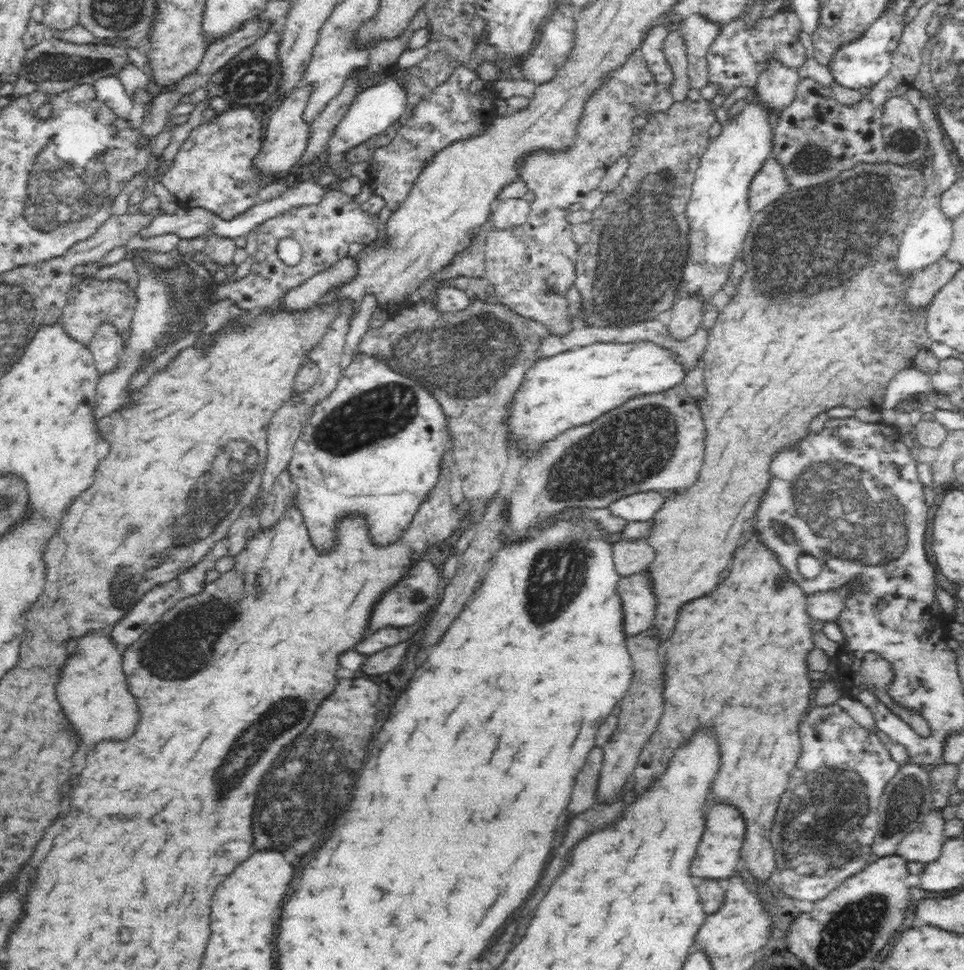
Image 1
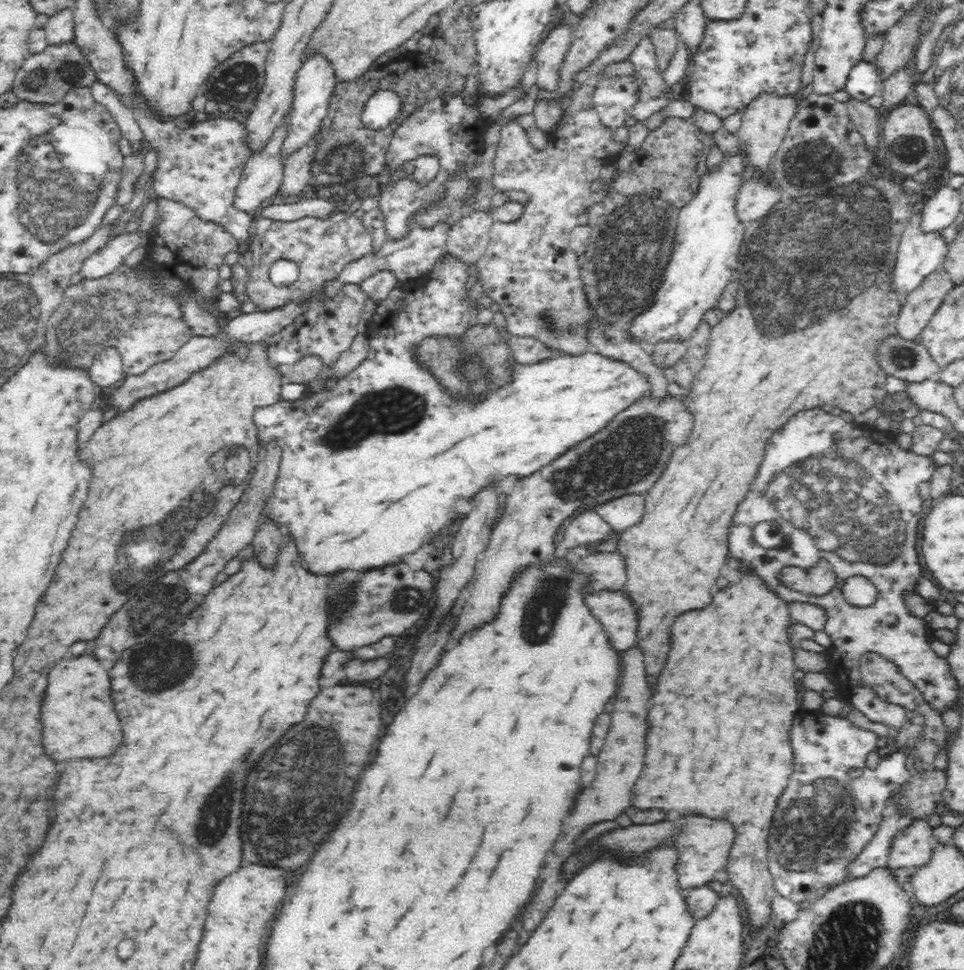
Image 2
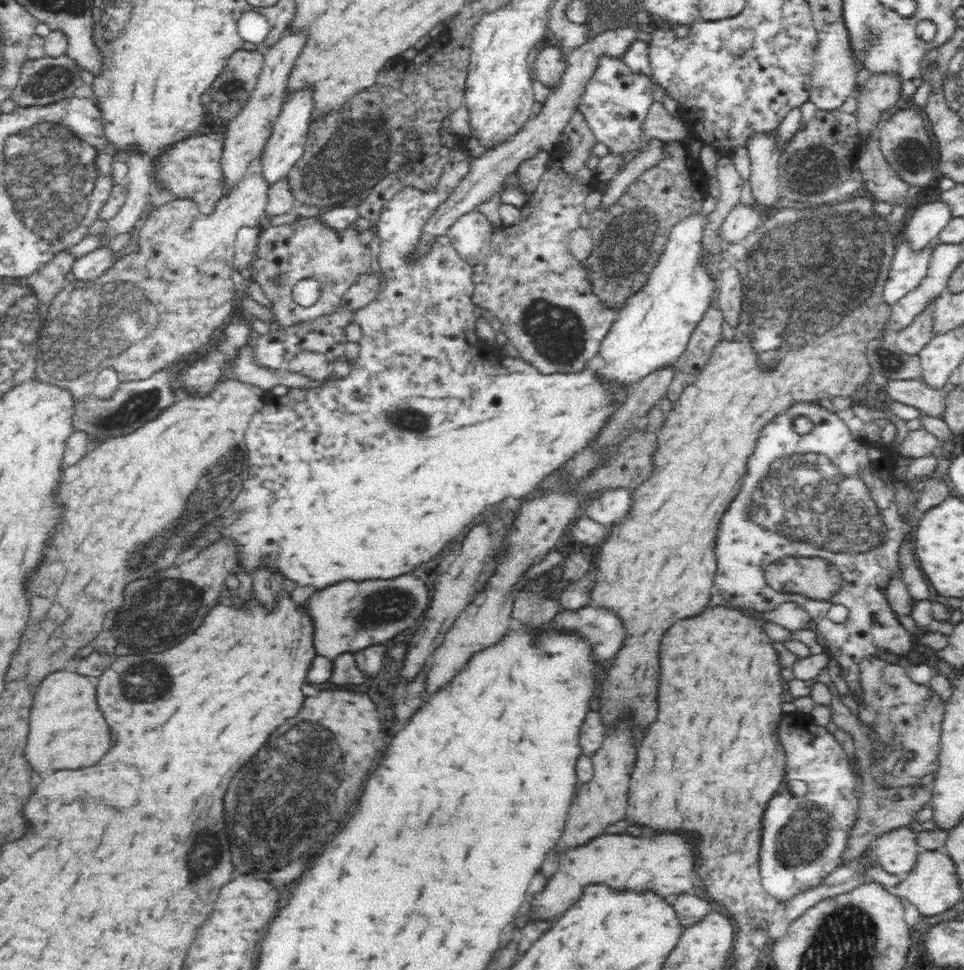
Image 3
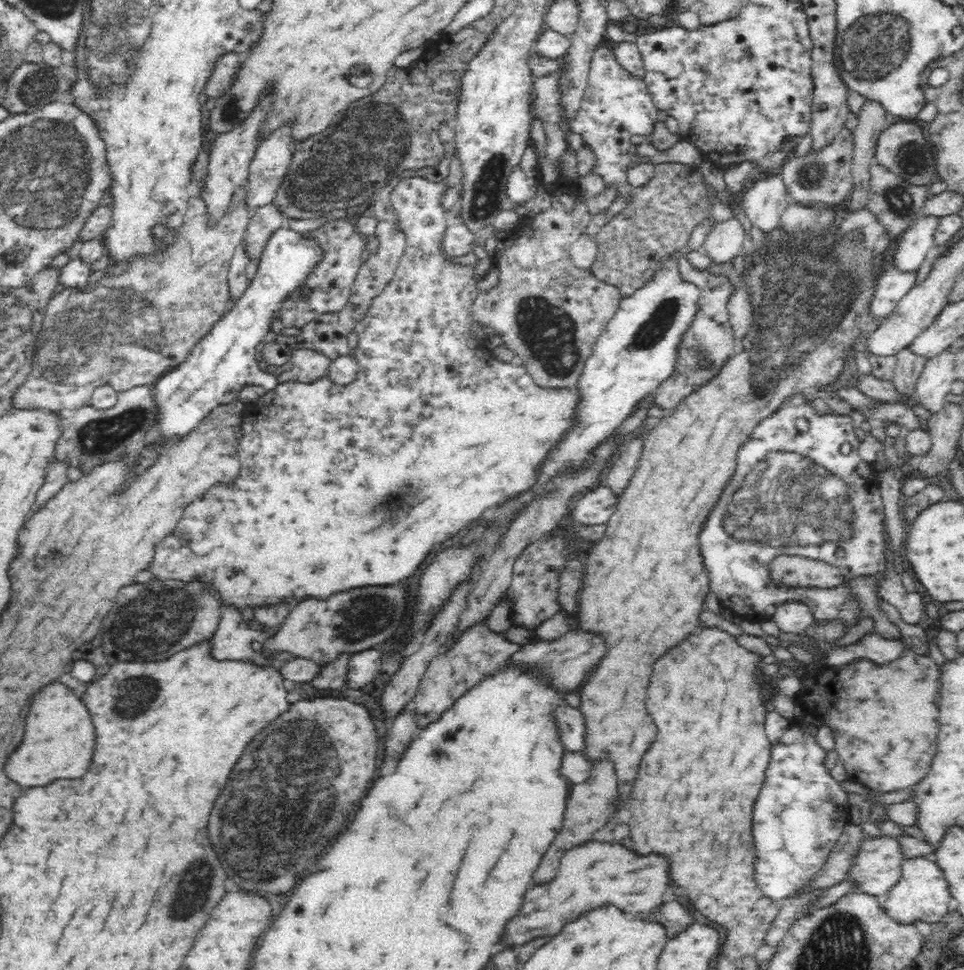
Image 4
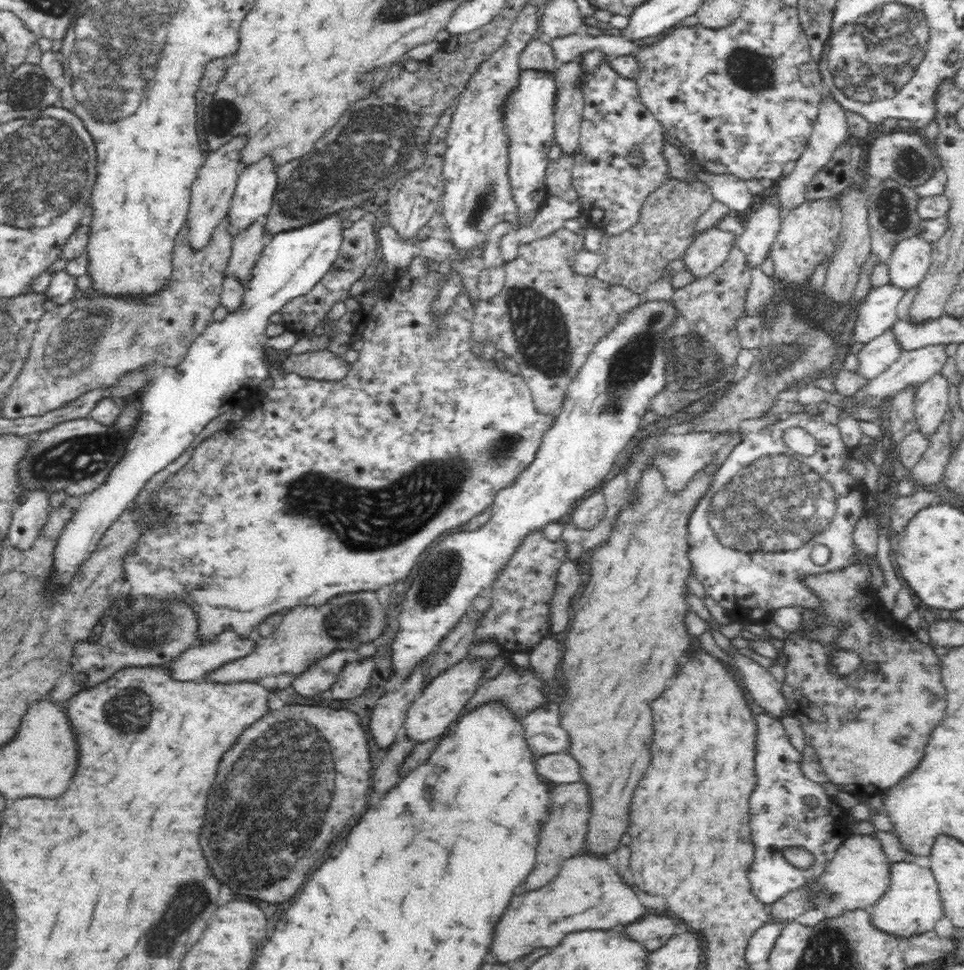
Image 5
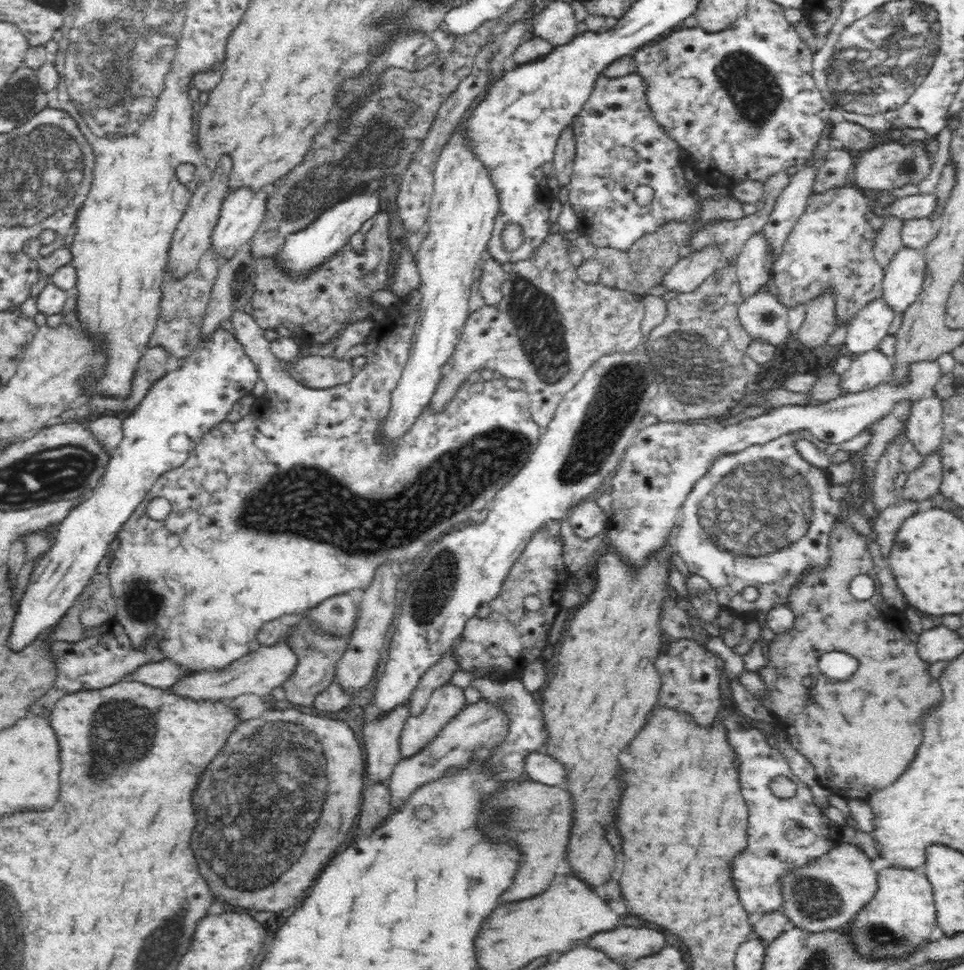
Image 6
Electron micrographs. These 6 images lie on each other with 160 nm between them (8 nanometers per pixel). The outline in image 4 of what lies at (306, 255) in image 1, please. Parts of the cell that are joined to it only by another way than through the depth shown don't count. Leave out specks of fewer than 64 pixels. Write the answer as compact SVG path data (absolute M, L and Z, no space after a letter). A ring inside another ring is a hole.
M352 218L329 221L304 235L318 248L319 261L308 271L308 276L300 286L301 289L310 287L314 292L306 302L299 299L296 293L298 288L282 299L278 310L279 320L286 328L302 328L321 315L345 311L353 295L353 283L362 264L362 251L366 245L366 238L354 227Z

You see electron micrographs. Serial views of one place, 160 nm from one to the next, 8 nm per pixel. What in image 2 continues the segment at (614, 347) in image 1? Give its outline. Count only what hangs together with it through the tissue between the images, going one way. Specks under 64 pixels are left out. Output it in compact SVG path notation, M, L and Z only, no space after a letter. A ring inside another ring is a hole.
M447 253L442 260L436 262L436 265L430 270L426 277L417 277L408 281L399 281L394 287L389 296L380 301L372 314L369 322L369 332L371 334L370 351L367 357L356 367L353 368L346 376L338 380L338 384L332 390L320 391L318 393L308 391L300 399L294 401L280 400L276 404L271 404L262 407L256 414L258 425L258 439L264 445L270 439L276 439L282 445L282 464L278 474L278 480L275 490L272 492L272 498L266 504L266 508L262 512L262 519L270 518L278 524L278 526L288 526L292 530L292 534L298 540L298 550L304 554L304 560L308 564L308 568L312 572L336 572L342 568L366 568L366 566L382 566L388 560L394 560L402 554L410 554L414 552L422 538L428 536L430 532L434 532L436 528L442 528L444 524L448 524L448 506L458 498L458 496L472 496L474 492L478 492L482 486L486 486L492 478L500 480L509 475L515 475L517 478L529 475L531 472L546 466L551 460L554 460L559 454L566 452L573 444L579 440L584 440L586 437L592 436L598 432L606 423L614 418L619 412L628 408L634 401L648 395L652 390L650 378L644 372L638 372L632 364L624 362L624 360L616 360L610 356L604 356L598 351L586 351L579 355L561 354L556 356L545 356L541 361L535 364L518 364L514 370L514 380L510 384L506 384L506 388L494 390L490 392L482 402L478 404L466 402L458 402L458 398L452 398L446 390L443 390L441 384L434 380L434 377L426 368L419 366L412 357L412 346L417 341L418 344L424 337L432 334L442 336L443 334L460 334L464 327L474 320L475 311L470 307L470 303L466 301L467 290L465 284L468 281L470 272L468 265L464 261L451 256ZM370 470L384 470L384 474L364 474Z

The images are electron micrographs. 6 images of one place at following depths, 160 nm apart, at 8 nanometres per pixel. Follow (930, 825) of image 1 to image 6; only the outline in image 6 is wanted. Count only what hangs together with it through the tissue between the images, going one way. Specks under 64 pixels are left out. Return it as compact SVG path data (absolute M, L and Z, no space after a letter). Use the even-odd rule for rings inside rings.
M841 842L828 854L782 878L782 889L784 889L782 909L792 918L790 921L794 922L796 927L804 927L810 932L834 930L834 928L850 922L876 896L878 874L879 872L872 866L872 859L868 858L868 854L860 846Z

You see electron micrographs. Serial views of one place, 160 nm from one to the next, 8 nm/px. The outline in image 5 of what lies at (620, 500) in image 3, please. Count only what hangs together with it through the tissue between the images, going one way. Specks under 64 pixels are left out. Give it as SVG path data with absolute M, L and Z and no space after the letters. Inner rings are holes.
M600 489L593 494L582 497L574 510L571 511L571 522L578 528L591 529L596 527L606 517L606 499Z

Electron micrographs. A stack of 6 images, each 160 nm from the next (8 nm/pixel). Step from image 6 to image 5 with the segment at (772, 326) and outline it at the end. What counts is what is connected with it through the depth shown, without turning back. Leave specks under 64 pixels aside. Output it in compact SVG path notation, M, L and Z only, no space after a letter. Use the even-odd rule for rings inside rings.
M760 265L751 268L751 288L746 298L745 312L750 315L760 315L769 307L772 299L776 299L777 283L766 276L760 269Z

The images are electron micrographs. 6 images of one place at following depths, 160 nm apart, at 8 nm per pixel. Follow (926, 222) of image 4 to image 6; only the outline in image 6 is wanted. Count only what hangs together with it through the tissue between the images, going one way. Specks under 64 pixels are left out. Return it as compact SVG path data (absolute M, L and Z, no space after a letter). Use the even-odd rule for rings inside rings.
M903 246L884 269L882 297L896 314L903 314L922 293L926 277L924 251Z

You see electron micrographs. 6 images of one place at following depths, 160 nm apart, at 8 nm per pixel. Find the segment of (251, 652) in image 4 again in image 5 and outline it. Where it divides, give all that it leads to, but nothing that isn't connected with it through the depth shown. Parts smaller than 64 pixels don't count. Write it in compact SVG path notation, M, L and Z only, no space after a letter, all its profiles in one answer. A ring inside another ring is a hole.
M228 625L209 641L199 642L174 659L173 674L182 680L206 677L220 666L248 656L257 645L249 635L240 635Z

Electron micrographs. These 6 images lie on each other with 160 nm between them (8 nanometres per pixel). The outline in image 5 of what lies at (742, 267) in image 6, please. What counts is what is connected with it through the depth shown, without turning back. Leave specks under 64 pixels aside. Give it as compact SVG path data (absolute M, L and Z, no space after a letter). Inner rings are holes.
M775 191L755 196L746 214L746 228L737 236L736 247L736 250L745 254L750 268L762 264L771 252L772 244L780 232L783 212Z

